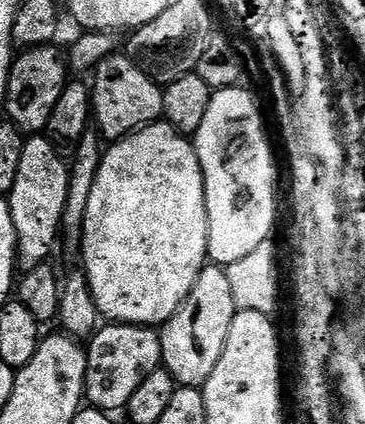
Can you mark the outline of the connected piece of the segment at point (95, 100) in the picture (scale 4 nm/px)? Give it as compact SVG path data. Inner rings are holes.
M112 54L99 63L94 69L95 84L91 88L91 107L93 109L93 124L104 141L114 142L124 140L131 133L156 123L163 116L163 88L150 80L144 72L132 62L126 54Z

